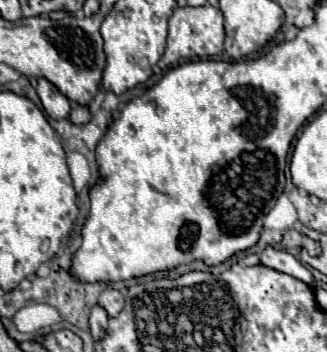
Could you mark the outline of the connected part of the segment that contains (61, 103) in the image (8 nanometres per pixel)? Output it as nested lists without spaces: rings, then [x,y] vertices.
[[[39,78],[39,84],[37,84],[37,94],[41,98],[41,104],[45,108],[45,112],[55,118],[55,120],[63,120],[69,116],[71,112],[71,104],[69,100],[45,78]]]

